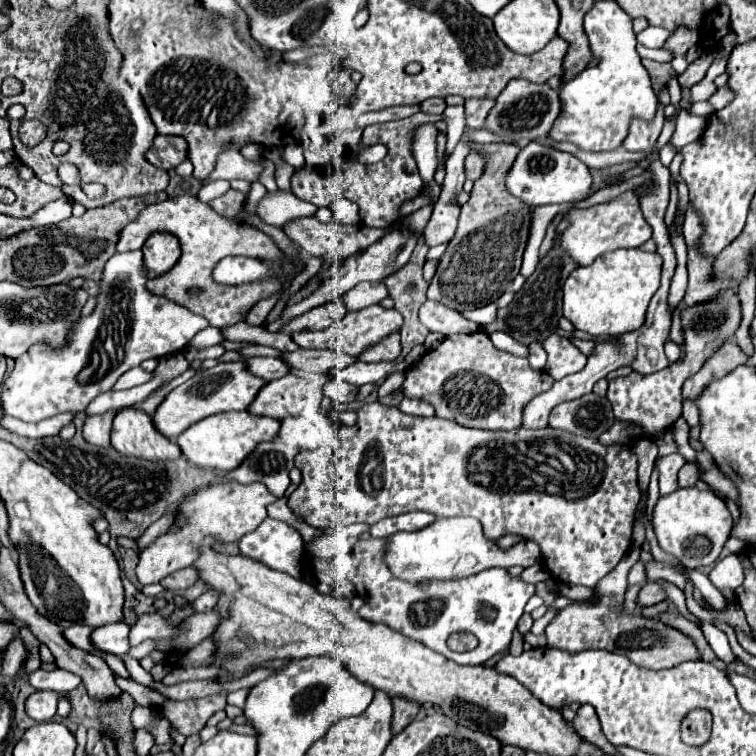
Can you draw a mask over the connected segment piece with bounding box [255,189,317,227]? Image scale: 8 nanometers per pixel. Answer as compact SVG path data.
M277 189L275 193L267 193L257 203L257 209L255 209L255 213L262 221L275 227L285 225L289 219L295 219L295 217L305 217L305 215L309 217L315 211L317 211L315 205L305 203L297 199L293 193L283 191L283 189Z

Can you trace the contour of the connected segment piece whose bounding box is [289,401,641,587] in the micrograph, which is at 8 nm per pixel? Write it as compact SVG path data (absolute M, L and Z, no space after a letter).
M379 401L365 403L357 411L357 423L355 425L333 425L335 429L335 439L329 445L321 445L319 449L313 451L303 451L295 457L295 467L301 469L303 481L301 485L289 495L289 507L301 515L311 527L341 527L341 525L351 525L351 523L377 523L383 517L391 515L401 515L409 511L427 511L437 517L475 517L481 521L483 535L491 541L501 539L503 535L519 535L521 539L535 541L541 547L541 557L543 565L551 573L555 581L567 583L567 585L585 585L585 587L595 587L607 573L611 573L617 563L623 559L627 549L631 547L631 527L633 527L633 513L639 503L639 485L637 485L637 457L629 447L623 445L601 445L597 439L587 439L587 437L577 437L565 431L557 429L513 429L513 431L481 431L481 429L469 429L463 427L455 421L449 419L439 419L439 417L407 417L407 413L399 413L399 407L387 407Z

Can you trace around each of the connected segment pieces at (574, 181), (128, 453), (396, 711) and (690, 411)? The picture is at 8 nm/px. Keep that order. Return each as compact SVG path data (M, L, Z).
M531 141L519 151L515 163L511 165L505 177L505 185L513 197L523 199L523 203L529 203L529 205L567 203L567 201L581 201L589 195L591 173L587 165L583 165L575 155L557 151L551 145L547 147L543 143Z
M131 407L117 413L111 431L111 445L125 457L145 461L175 461L181 457L179 445L155 431L151 415Z
M393 699L393 721L391 721L391 733L401 733L419 713L419 705L405 701L405 699Z
M683 401L683 417L689 423L689 427L695 427L699 423L699 409L693 401Z

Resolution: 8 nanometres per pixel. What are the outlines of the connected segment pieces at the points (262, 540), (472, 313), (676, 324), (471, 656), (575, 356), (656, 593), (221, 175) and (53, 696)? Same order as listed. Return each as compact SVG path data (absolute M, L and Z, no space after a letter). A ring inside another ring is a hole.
M265 519L255 531L239 539L241 555L259 561L271 569L307 579L303 565L303 537L283 521Z
M491 303L491 305L485 305L484 307L479 307L477 309L470 309L469 311L464 311L462 314L465 318L479 323L479 325L489 325L495 317L497 317L497 303Z
M676 308L673 311L673 319L672 319L672 325L670 330L669 339L672 341L675 341L678 345L681 347L681 356L680 359L683 359L685 356L685 351L683 347L684 338L683 338L683 328L681 325L681 319L680 319L680 308Z
M361 539L355 545L353 557L357 559L357 567L353 569L353 573L349 573L349 579L355 583L356 594L365 601L365 605L359 609L359 615L367 621L385 623L393 631L421 641L429 649L443 653L447 659L453 659L461 665L481 665L487 659L503 653L511 643L511 633L517 627L527 601L535 593L535 585L523 583L519 577L511 577L507 569L501 567L481 571L467 579L411 585L389 573L387 565L383 563L383 539ZM479 603L493 605L497 609L497 619L481 619ZM461 631L475 633L475 637L479 639L479 645L473 651L457 653L447 647L449 635Z
M551 335L543 341L543 347L549 355L547 359L547 373L559 381L563 379L565 375L571 375L571 373L577 373L579 367L585 365L585 355L571 345L569 339L565 337L559 337L559 335Z
M651 583L651 585L645 585L641 591L639 591L639 597L637 597L637 605L639 607L645 607L645 605L655 605L659 601L665 599L665 593L659 585Z
M223 151L219 155L219 161L215 163L215 169L211 175L207 175L205 183L215 181L215 179L245 179L253 183L261 173L261 161L257 159L255 163L245 161L239 151Z
M35 691L25 701L25 711L35 721L51 721L57 711L57 693L55 691Z

